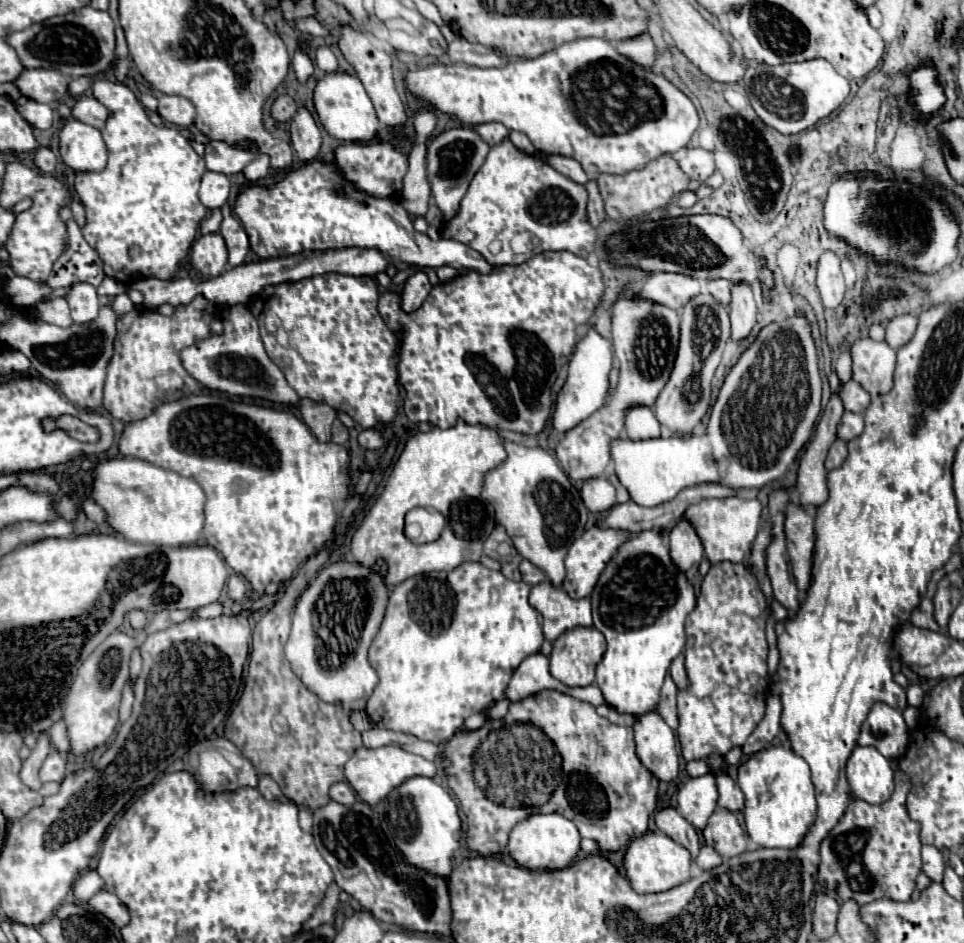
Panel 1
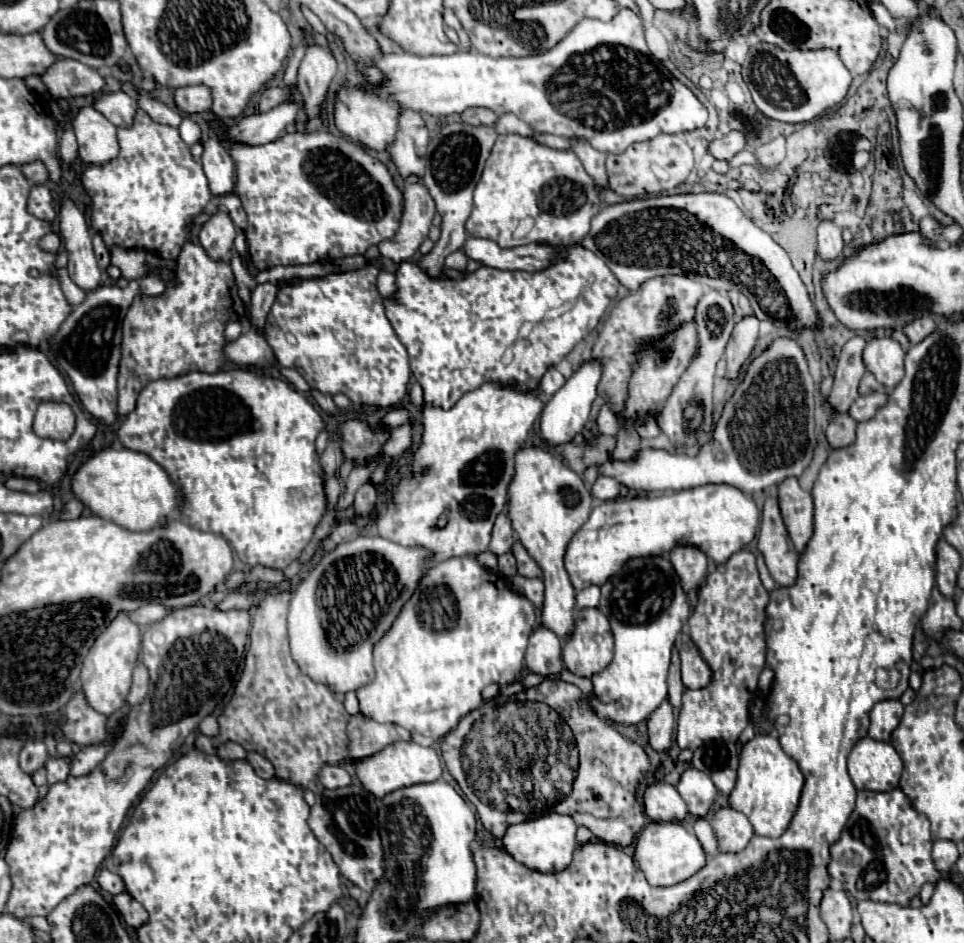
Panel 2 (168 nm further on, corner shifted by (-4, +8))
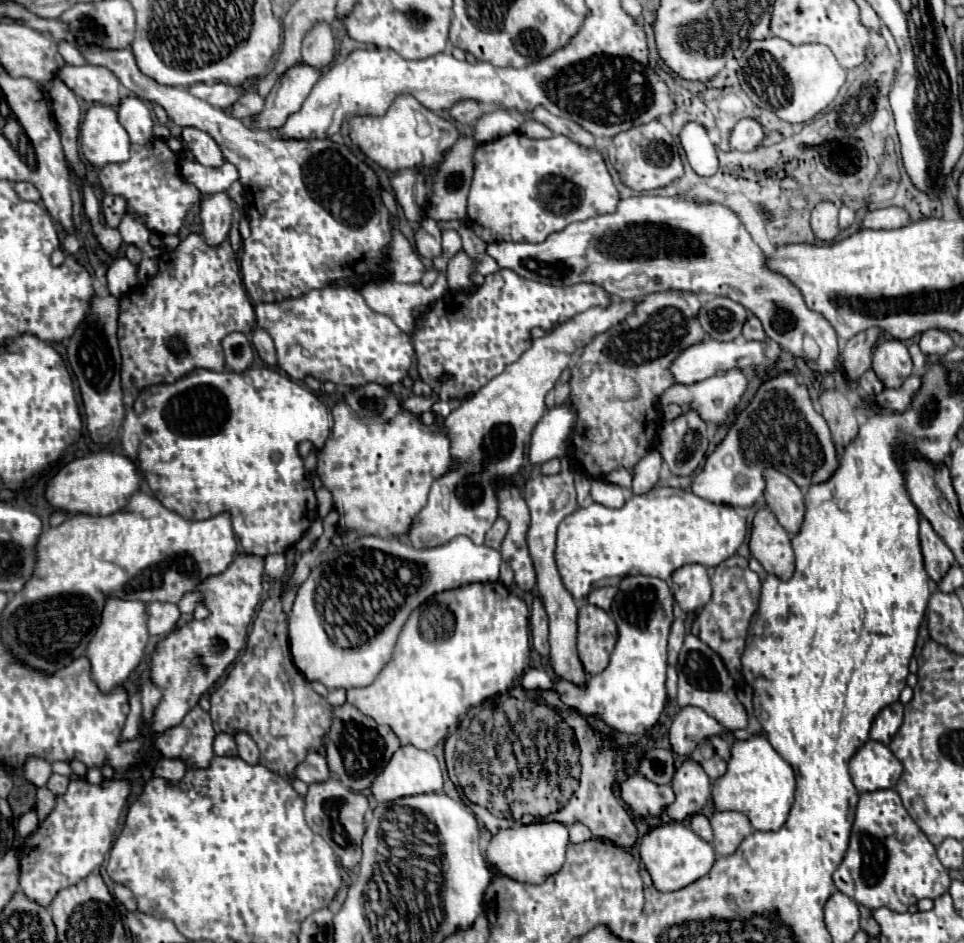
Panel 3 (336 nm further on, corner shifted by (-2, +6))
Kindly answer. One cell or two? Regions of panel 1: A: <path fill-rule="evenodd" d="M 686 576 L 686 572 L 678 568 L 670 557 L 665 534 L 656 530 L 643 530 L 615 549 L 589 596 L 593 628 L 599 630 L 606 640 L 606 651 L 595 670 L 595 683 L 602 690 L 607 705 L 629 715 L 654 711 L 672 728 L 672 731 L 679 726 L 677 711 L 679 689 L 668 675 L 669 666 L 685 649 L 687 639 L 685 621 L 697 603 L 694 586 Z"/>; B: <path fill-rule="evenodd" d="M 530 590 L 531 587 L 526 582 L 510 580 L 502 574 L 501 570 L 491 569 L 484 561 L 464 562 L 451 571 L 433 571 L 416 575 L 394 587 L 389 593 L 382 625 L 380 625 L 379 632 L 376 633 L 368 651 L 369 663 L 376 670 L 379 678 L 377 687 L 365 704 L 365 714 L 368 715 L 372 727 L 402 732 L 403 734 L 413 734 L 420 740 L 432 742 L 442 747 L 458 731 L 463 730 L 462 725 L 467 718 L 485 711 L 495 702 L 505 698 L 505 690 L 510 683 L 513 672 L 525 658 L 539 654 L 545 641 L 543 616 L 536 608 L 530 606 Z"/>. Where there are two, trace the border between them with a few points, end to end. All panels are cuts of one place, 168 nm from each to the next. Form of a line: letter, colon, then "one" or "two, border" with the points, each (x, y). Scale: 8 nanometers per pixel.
A: two, border (667, 674), (663, 679), (659, 697), (653, 708), (654, 710)
B: one

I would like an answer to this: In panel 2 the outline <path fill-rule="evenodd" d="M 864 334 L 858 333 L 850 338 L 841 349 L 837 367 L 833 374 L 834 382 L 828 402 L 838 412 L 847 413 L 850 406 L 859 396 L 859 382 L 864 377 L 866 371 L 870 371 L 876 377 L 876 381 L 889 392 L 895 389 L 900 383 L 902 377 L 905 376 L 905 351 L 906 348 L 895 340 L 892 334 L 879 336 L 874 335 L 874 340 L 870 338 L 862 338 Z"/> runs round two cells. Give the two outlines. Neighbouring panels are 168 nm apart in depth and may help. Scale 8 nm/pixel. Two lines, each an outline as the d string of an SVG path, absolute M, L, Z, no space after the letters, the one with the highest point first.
M858 333L850 338L841 349L837 367L833 374L834 382L828 402L838 412L847 413L859 396L859 382L867 371L863 351L868 338Z
M887 333L887 335L879 336L874 335L874 340L871 337L868 338L866 346L863 351L863 360L865 362L867 371L870 371L876 377L876 381L889 392L895 389L895 386L900 383L902 377L905 376L905 351L906 348L900 345L897 340L895 340L892 334Z

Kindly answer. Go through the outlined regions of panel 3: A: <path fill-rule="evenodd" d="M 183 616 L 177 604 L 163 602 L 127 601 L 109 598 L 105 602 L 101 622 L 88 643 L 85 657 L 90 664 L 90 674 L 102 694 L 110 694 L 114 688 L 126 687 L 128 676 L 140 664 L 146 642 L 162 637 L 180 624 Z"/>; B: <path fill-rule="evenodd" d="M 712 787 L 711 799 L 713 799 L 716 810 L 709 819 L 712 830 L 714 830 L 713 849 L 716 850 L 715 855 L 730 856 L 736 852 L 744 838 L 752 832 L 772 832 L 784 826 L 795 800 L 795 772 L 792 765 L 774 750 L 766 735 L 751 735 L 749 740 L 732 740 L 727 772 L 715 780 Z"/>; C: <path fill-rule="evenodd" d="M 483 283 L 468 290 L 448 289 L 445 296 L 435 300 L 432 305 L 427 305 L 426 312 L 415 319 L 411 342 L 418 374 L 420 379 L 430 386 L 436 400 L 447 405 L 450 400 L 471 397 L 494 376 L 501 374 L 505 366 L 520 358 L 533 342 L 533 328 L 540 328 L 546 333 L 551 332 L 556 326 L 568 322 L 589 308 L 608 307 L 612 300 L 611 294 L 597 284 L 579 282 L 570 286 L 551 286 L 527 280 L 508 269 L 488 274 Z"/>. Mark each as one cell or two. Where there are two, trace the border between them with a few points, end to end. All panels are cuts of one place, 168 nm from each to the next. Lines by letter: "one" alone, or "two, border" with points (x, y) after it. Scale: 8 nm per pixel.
A: two, border (147, 604), (146, 628), (150, 638)
B: two, border (716, 811), (739, 811), (747, 818), (754, 830)
C: one

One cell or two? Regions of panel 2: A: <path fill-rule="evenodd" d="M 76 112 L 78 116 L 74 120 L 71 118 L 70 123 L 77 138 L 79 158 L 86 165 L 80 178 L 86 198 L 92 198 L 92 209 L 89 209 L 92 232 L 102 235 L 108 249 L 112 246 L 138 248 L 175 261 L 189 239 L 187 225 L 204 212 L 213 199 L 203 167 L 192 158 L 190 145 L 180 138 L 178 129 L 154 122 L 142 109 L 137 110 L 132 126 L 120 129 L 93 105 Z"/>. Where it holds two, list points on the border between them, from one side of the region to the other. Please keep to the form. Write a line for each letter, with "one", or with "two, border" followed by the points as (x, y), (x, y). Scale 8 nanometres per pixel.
A: two, border (118, 128), (116, 132), (119, 146), (117, 155), (105, 163), (89, 164), (86, 166)

